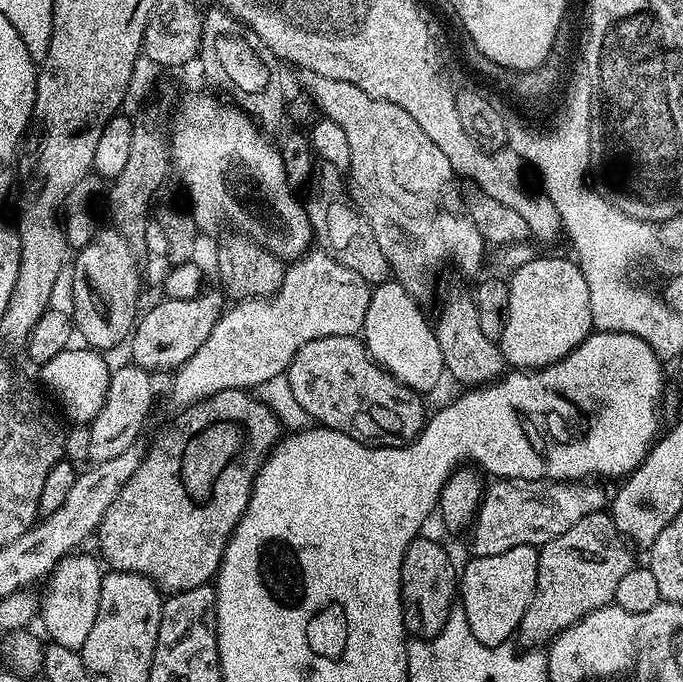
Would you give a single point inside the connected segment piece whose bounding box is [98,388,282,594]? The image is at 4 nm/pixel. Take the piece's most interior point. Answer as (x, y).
(171, 522)

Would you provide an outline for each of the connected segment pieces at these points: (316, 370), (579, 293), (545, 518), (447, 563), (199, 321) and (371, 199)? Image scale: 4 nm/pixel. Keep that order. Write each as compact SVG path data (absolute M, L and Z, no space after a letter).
M327 336L314 339L298 350L285 373L296 401L311 421L330 429L338 429L356 440L373 441L376 427L380 432L377 443L381 447L396 447L416 439L426 423L423 397L412 388L398 382L388 371L368 355L363 341L356 336Z
M533 255L526 266L515 269L508 280L510 306L506 326L498 341L505 361L516 370L545 368L569 356L592 335L590 290L575 259Z
M518 480L491 481L483 489L483 499L479 511L470 525L472 532L472 556L489 556L490 554L503 554L505 550L514 550L514 546L530 546L536 548L548 544L558 534L566 534L574 522L582 522L586 514L601 511L606 504L606 492L599 488L596 482L548 482L541 486L536 482L521 482Z
M421 534L406 546L400 575L400 601L407 635L429 641L446 626L446 618L457 603L458 568L452 565L447 550L438 541L427 540L426 536Z
M201 291L200 295L189 300L161 299L161 304L154 305L144 317L141 315L130 333L131 363L149 374L171 373L181 368L192 357L194 350L198 350L198 346L206 342L210 330L214 330L225 307L225 297L219 291L208 291Z
M301 71L299 73L300 80L304 83L307 95L310 97L313 105L322 111L323 119L338 122L338 126L342 126L342 131L346 133L346 139L350 142L350 154L352 161L347 171L352 175L350 184L356 189L350 196L351 203L355 205L357 210L365 216L366 220L374 228L375 240L381 246L382 254L388 259L388 267L391 275L407 290L411 296L417 301L423 301L423 296L428 296L432 292L432 272L439 270L443 264L453 264L458 271L464 276L472 276L484 264L484 248L486 249L486 241L482 238L482 234L478 230L478 226L474 226L474 218L470 218L468 209L464 207L464 197L462 195L461 185L458 183L458 177L450 166L450 158L446 158L446 154L442 154L442 150L438 150L438 146L434 146L434 142L430 142L427 134L422 134L422 126L418 126L418 122L414 122L414 118L410 118L410 114L406 114L406 110L402 110L402 106L394 106L385 100L378 98L370 98L370 94L366 94L366 90L358 90L358 86L350 86L350 82L338 82L334 78L322 78L313 72Z

